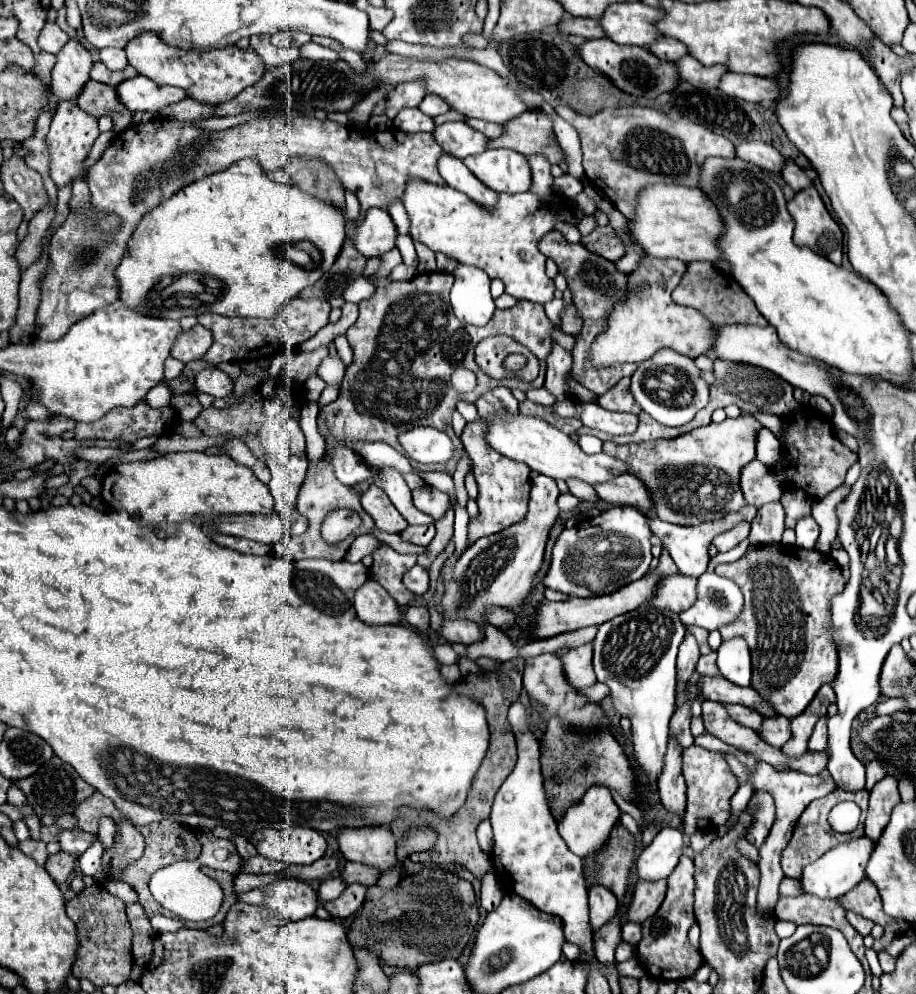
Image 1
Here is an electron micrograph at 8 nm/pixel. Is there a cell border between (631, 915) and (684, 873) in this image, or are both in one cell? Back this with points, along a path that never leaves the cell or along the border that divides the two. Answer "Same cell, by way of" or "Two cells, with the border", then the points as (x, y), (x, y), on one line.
Two cells, with the border (641, 924), (648, 917), (655, 915), (660, 905), (664, 902), (667, 880)

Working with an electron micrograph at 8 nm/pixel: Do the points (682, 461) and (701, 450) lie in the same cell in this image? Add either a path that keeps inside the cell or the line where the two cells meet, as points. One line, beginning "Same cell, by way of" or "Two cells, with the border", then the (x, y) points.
Same cell, by way of (691, 454)

